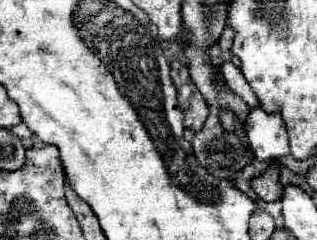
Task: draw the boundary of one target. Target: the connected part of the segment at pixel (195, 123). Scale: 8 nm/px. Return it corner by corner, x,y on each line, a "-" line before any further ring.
193,91
189,99
179,99
179,105
185,115
185,127
197,133
209,115
209,109
207,109
203,95
199,91

